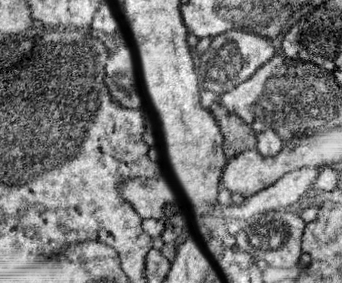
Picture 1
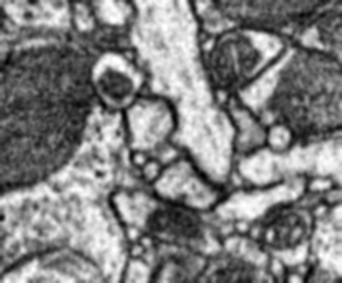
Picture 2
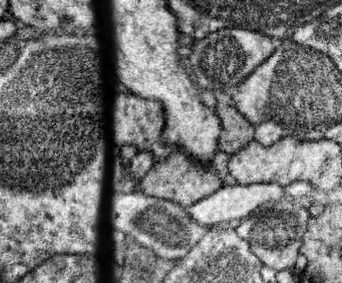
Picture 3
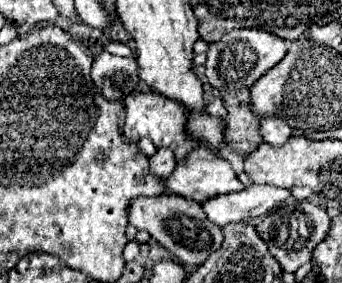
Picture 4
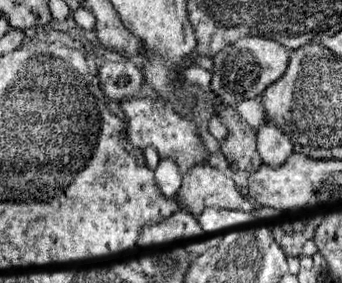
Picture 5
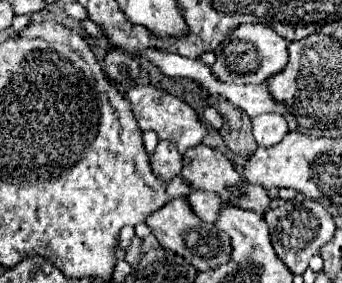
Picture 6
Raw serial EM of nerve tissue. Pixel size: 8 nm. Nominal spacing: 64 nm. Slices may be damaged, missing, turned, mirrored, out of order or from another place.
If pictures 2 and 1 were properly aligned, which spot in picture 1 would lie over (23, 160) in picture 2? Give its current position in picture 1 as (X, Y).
(33, 156)

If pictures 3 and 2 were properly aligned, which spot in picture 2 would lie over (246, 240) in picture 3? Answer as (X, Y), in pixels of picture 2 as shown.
(262, 241)

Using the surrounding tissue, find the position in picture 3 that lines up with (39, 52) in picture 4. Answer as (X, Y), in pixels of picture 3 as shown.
(57, 53)

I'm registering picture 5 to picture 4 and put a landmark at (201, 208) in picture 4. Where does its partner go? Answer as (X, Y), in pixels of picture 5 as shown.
(203, 223)

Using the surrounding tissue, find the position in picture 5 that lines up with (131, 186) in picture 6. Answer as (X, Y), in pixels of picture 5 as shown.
(133, 204)

